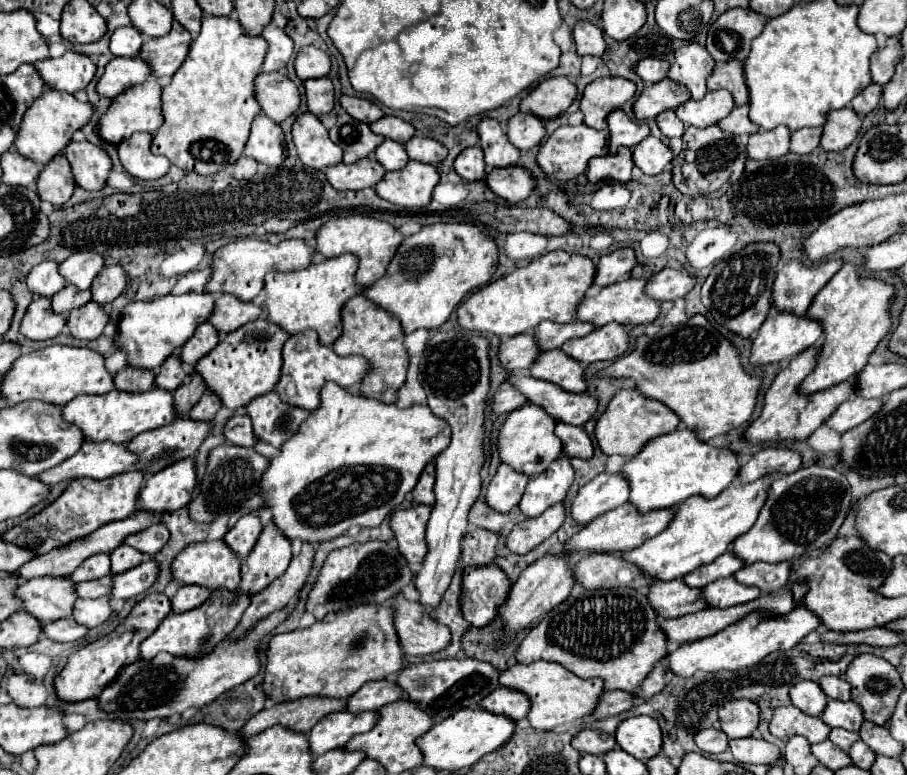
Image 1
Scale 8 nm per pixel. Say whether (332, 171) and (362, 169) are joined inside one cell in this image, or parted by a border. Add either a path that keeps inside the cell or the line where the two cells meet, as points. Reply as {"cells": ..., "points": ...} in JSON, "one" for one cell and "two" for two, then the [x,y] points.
{"cells":"one","points":[[349,179]]}

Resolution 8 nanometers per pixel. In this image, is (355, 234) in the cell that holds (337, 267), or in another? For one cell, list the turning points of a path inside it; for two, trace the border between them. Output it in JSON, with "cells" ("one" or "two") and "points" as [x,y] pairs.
{"cells":"two","points":[[321,258],[334,258],[346,253],[357,256],[358,270],[355,274],[357,284],[365,287]]}

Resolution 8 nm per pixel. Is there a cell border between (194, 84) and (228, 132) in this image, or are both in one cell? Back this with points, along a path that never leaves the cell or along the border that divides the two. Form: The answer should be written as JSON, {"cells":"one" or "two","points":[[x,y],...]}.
{"cells":"one","points":[[208,105]]}

